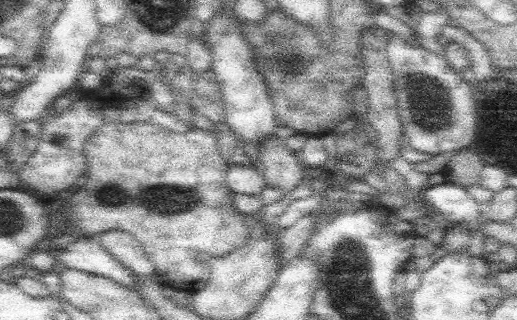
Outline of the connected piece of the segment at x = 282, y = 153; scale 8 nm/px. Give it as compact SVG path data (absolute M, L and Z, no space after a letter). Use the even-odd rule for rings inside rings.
M278 127L275 134L258 145L259 159L267 186L280 189L286 196L303 181L305 164L300 160L299 152L289 149L285 139L277 136Z

